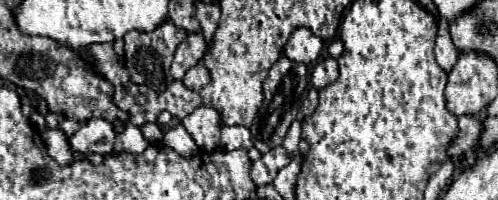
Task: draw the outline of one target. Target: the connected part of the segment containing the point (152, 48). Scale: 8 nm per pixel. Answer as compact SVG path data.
M166 20L164 24L156 26L156 30L152 32L138 32L138 30L130 30L124 36L124 60L126 60L126 68L132 76L132 82L136 84L148 84L148 88L166 88L172 82L172 74L168 72L172 56L176 46L186 38L186 32L180 32L180 28L176 28L170 20Z

